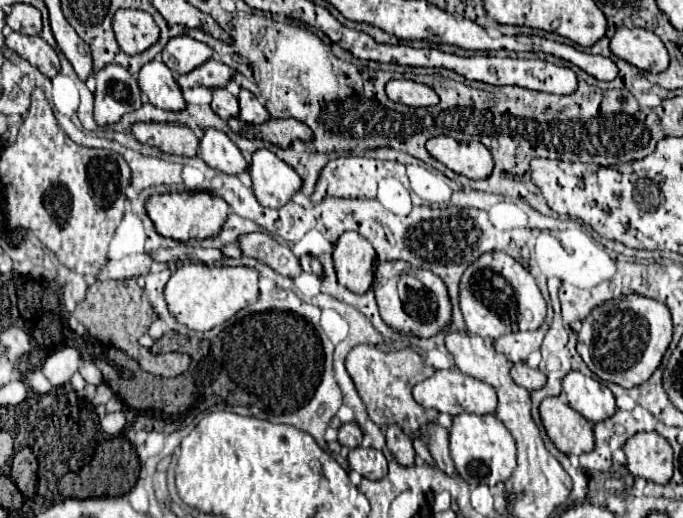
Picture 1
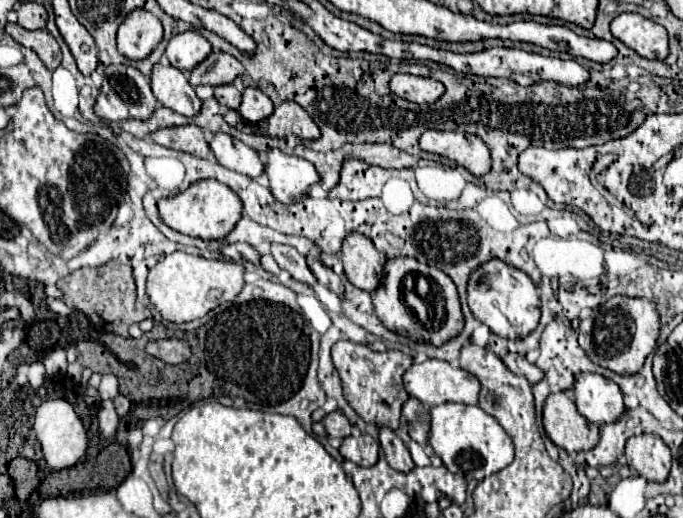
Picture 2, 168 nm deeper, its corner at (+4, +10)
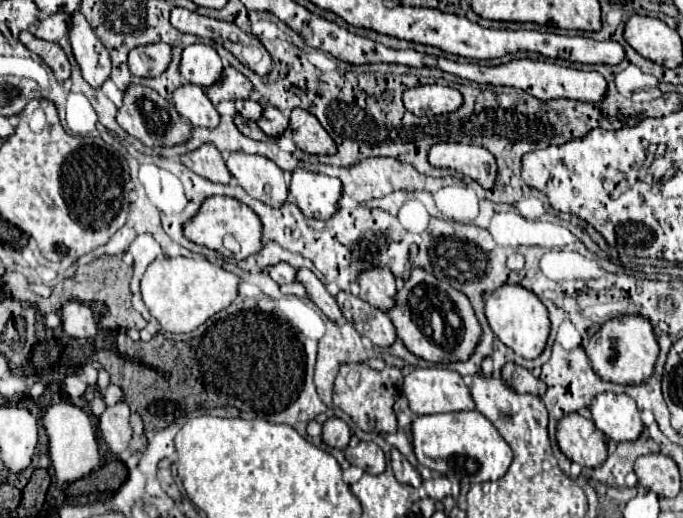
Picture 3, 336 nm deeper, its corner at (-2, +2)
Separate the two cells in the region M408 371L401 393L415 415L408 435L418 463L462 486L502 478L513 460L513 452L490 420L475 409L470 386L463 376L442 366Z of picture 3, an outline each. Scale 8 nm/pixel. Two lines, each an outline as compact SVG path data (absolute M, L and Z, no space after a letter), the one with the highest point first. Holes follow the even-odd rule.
M442 366L438 368L412 368L408 370L408 376L404 374L402 394L406 397L410 411L414 415L429 415L447 412L459 412L474 410L474 400L470 394L470 386L463 376L454 370Z
M478 410L415 415L408 433L418 463L462 486L495 481L506 474L513 452L495 426Z

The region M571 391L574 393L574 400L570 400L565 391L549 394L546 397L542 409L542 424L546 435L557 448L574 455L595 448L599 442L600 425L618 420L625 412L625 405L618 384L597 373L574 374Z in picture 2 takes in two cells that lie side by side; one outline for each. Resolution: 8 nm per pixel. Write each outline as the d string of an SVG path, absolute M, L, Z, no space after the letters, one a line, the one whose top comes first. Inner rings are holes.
M574 374L571 391L574 393L578 412L599 427L601 424L618 420L625 412L623 393L618 384L600 374Z
M565 391L549 394L542 409L546 435L566 453L592 450L599 442L599 426L584 418Z

